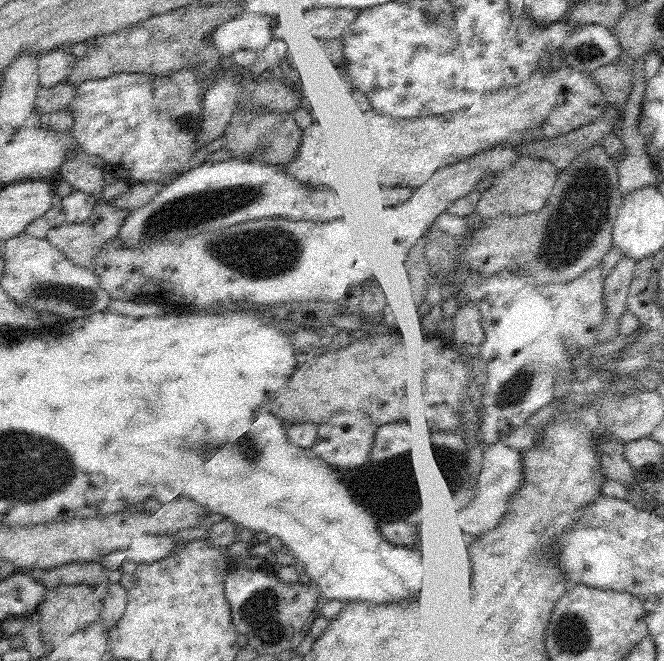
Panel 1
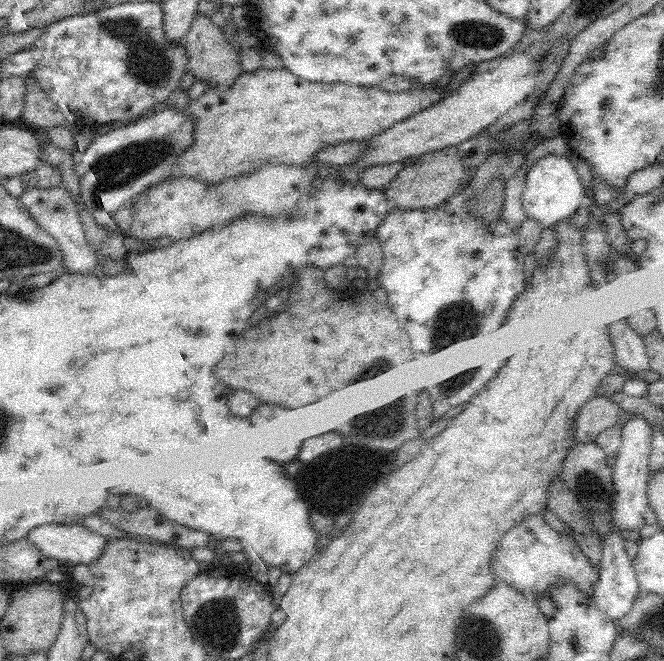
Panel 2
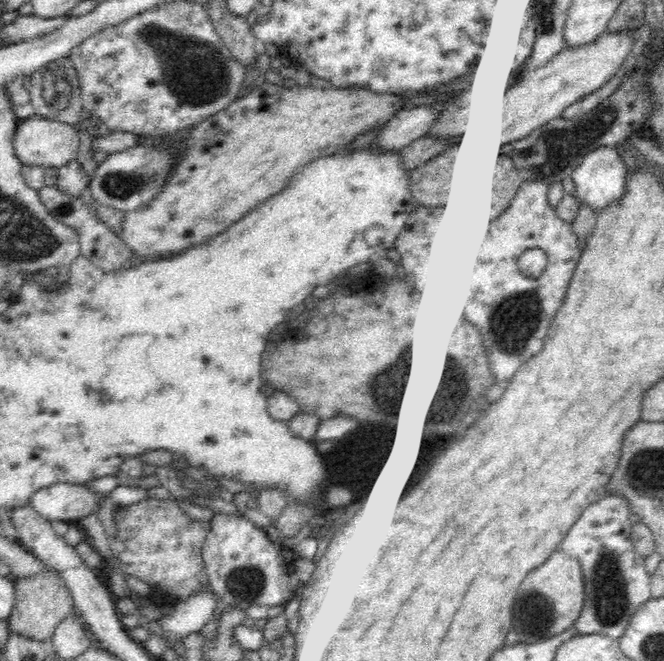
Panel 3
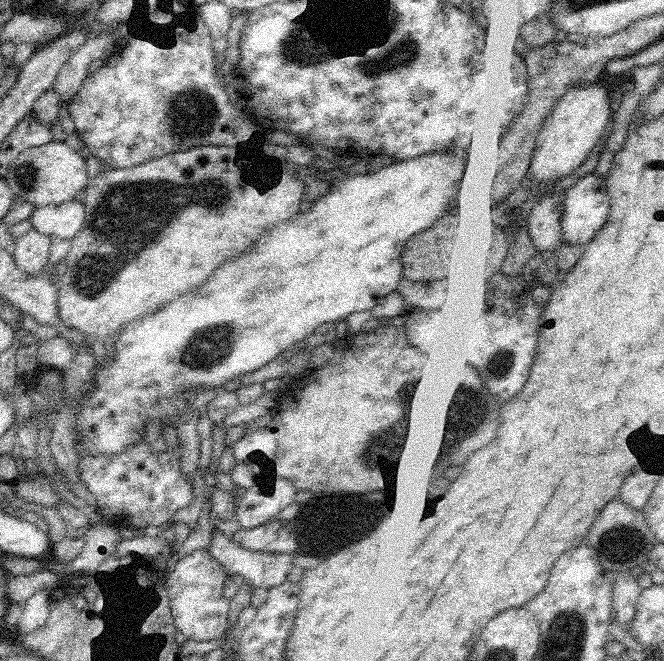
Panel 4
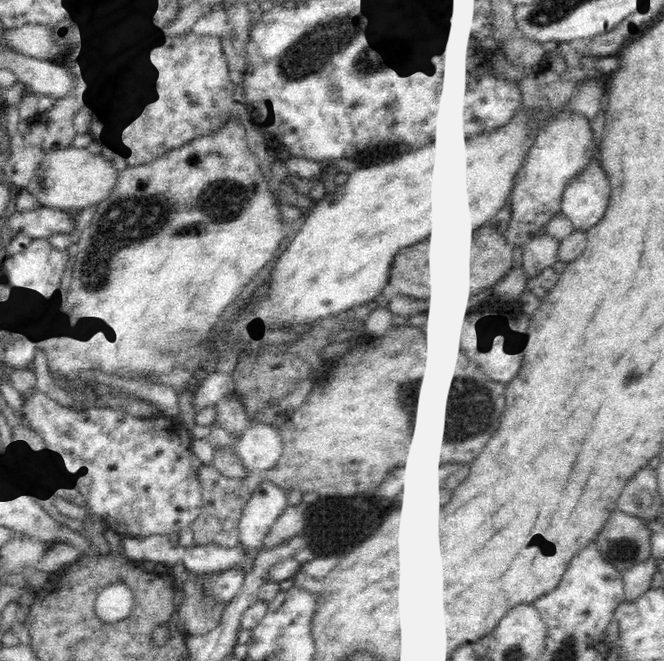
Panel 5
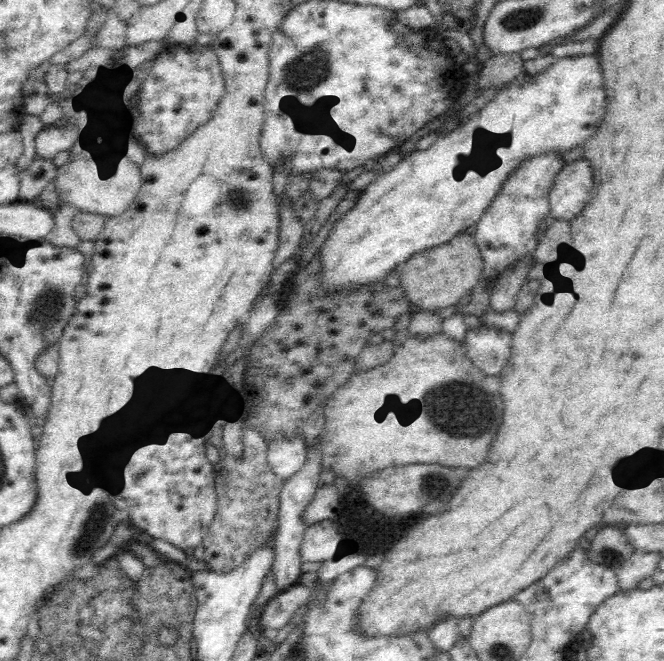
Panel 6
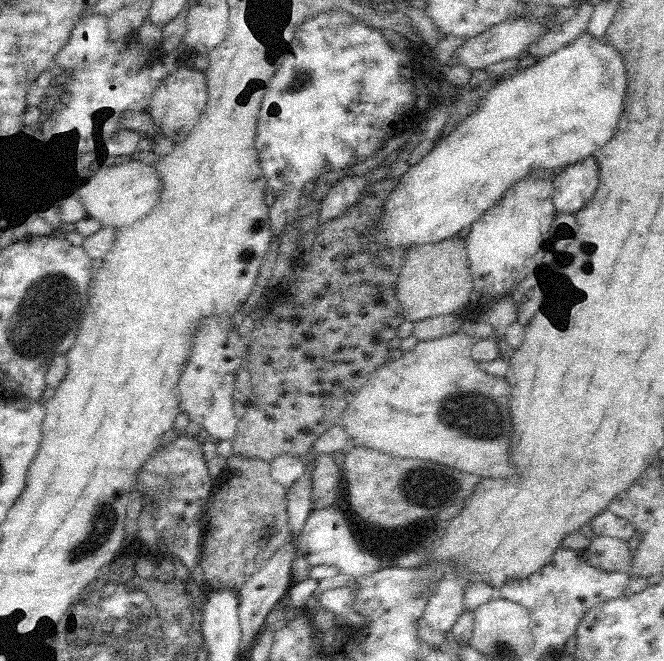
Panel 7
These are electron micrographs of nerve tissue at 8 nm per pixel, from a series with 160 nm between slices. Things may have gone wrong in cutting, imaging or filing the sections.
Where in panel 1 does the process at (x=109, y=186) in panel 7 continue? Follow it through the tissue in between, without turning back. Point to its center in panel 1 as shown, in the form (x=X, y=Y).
(x=8, y=215)

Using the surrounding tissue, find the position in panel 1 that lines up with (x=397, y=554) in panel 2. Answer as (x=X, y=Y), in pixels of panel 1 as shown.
(x=489, y=561)

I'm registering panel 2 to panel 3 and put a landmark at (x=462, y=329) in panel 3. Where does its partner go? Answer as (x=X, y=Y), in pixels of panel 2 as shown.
(x=400, y=327)

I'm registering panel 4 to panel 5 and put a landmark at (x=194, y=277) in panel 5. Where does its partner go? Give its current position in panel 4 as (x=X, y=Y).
(x=188, y=274)

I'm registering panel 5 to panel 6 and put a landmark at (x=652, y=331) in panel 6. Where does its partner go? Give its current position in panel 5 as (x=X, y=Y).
(x=662, y=331)

